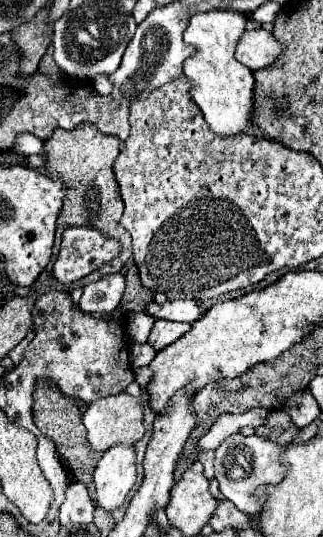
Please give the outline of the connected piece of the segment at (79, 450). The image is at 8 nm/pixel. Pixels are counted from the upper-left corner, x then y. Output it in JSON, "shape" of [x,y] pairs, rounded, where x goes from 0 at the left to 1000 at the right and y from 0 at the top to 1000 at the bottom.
{"shape":[[[118,708],[111,711],[111,723],[105,723],[105,752],[99,752],[105,786],[124,797],[124,804],[173,827],[173,838],[180,838],[186,853],[204,857],[204,864],[217,868],[217,875],[235,886],[235,894],[241,898],[260,898],[272,905],[279,924],[291,927],[285,883],[291,883],[297,860],[310,857],[316,845],[297,842],[297,838],[285,838],[279,823],[266,819],[266,801],[260,801],[260,790],[254,790],[254,771],[248,771],[248,760],[241,760],[235,745],[186,734],[180,726],[186,723],[161,708]]]}

